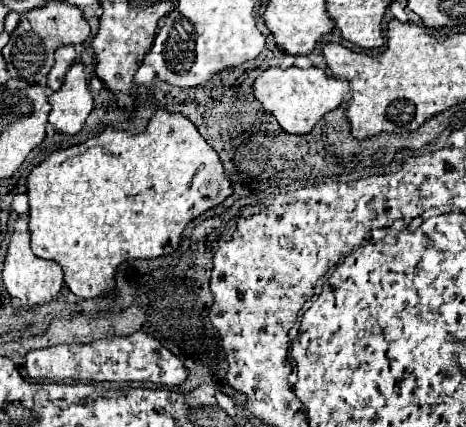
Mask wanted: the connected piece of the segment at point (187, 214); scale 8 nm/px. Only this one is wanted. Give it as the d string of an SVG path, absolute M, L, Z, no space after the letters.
M157 109L157 113L153 115L151 123L147 125L147 129L139 135L131 135L127 131L115 131L113 127L105 127L99 135L95 135L93 139L89 139L87 143L83 145L77 145L77 147L69 147L69 149L61 149L61 151L55 151L51 153L45 163L33 167L31 175L27 177L27 197L29 197L29 205L31 205L31 211L29 211L29 229L31 229L31 249L37 257L41 259L51 259L55 263L59 263L65 271L65 283L67 287L81 299L95 299L95 297L107 297L107 295L113 295L115 293L115 273L117 273L117 267L123 263L123 261L129 261L129 259L155 259L155 257L165 257L165 255L171 255L175 249L179 249L179 243L183 239L183 231L185 227L201 217L203 213L207 213L209 209L221 205L229 195L233 193L233 187L231 187L231 181L227 179L225 175L225 169L223 169L223 163L219 159L219 155L215 153L215 149L199 135L197 127L183 115L179 113L165 113L163 109Z

